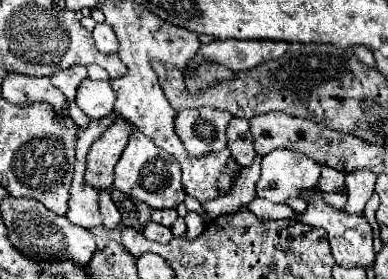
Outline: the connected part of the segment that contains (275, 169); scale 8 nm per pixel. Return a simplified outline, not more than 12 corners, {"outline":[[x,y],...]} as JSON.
{"outline":[[275,149],[261,161],[257,197],[283,203],[317,185],[321,165]]}

